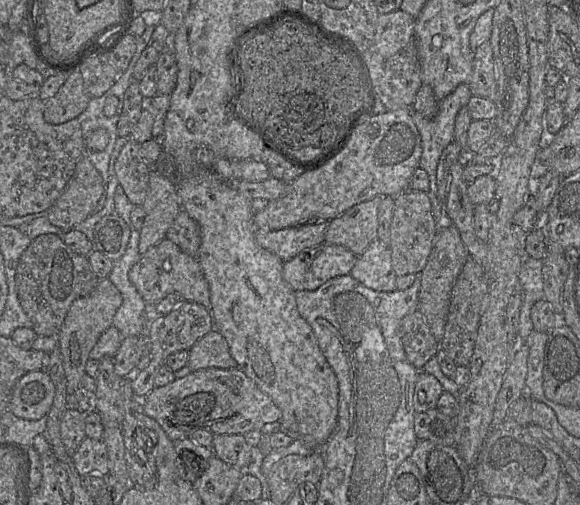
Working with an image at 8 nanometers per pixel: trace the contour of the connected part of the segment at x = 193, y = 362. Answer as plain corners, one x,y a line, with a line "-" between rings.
215,329
199,339
190,349
188,367
191,371
206,368
236,368
227,341

